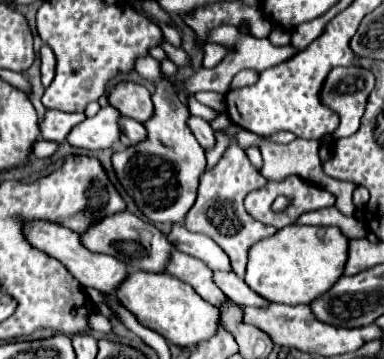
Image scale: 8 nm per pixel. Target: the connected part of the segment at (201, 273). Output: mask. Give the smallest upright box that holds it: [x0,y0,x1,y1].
[167,252,229,308]

